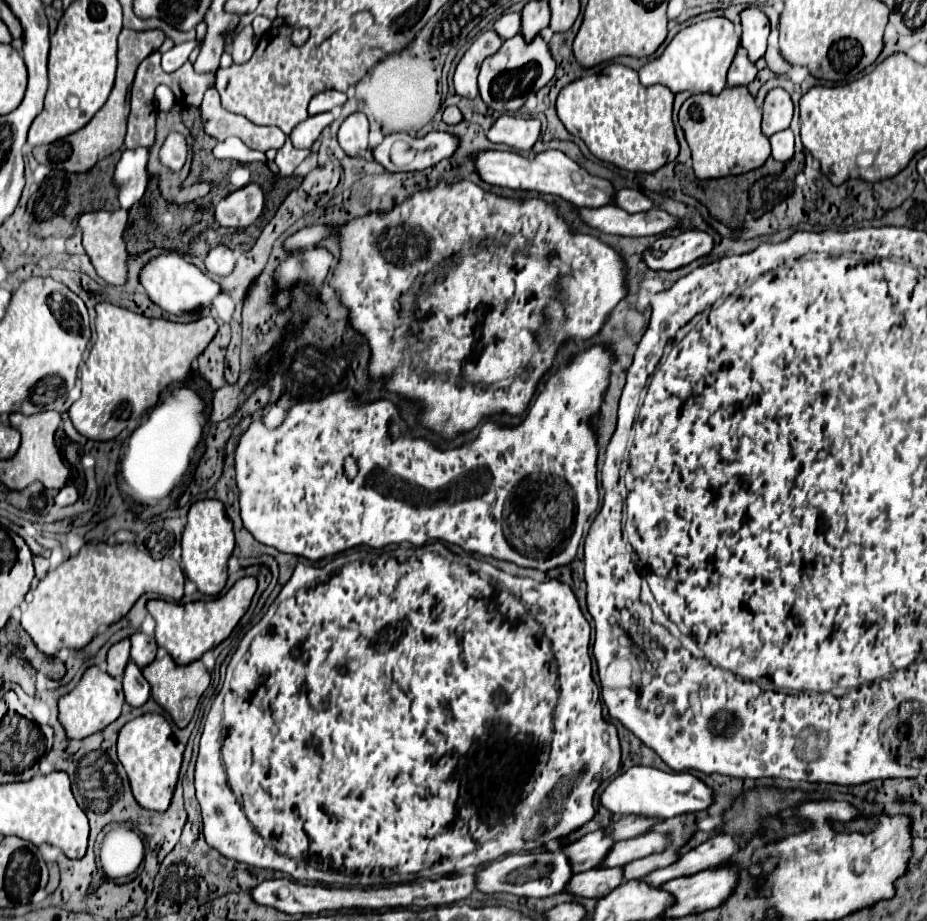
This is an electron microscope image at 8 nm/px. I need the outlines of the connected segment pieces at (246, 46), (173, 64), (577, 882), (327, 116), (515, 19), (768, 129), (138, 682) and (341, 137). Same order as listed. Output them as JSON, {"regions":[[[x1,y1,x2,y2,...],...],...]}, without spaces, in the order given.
{"regions":[[[244,28,238,38,236,38,236,44,232,46,232,58,236,64,244,64,250,60,250,56,254,54,254,46,252,46,252,28]],[[192,40,192,42,176,44,172,50,168,50,168,52,162,54,162,70,164,70,164,72,174,72,174,70,178,70,180,66,186,64,190,52,192,52,194,48,200,48,202,44,204,44,202,40]],[[624,868,588,870,572,878,572,886,566,892,584,898,604,898,624,882]],[[324,112,324,114,318,114,318,116,310,116,308,120,304,120,302,124,298,124,292,134,290,134,290,140,296,148,310,148,320,132,332,122,332,114,330,112]],[[504,14,500,20,496,20,494,30,502,40,516,36,520,32,520,14]],[[774,88,766,94,764,106,762,106,762,132,766,136,772,136,784,128,790,126,794,112,794,104,790,94,784,88]],[[132,660,128,662,124,672,124,696,126,696,126,702,134,708,142,706,150,696,150,684,142,676,142,670]],[[362,112,350,114,338,130,338,142,348,156,358,156,360,150,368,148,368,118]]]}

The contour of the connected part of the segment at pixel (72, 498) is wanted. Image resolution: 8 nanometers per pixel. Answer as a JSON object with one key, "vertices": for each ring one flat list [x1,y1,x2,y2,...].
{"vertices":[[64,486,58,496,56,496,56,504,58,506,70,506,78,500,78,490,74,486]]}

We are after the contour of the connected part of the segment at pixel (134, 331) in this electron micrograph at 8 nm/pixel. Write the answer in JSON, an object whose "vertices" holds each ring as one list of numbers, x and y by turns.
{"vertices":[[110,302,96,304,96,314,94,346,80,372,82,396,70,406,70,420,82,436,104,442,116,438,130,418,138,420,154,408,168,384,186,378,192,360,210,344,218,326,214,318,188,324,146,318]]}

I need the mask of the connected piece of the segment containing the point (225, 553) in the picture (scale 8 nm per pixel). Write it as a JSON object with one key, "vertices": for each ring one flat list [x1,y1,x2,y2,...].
{"vertices":[[198,500,190,506,182,536,182,568,202,594,214,596,226,586,228,558,234,550,234,526,218,500]]}

